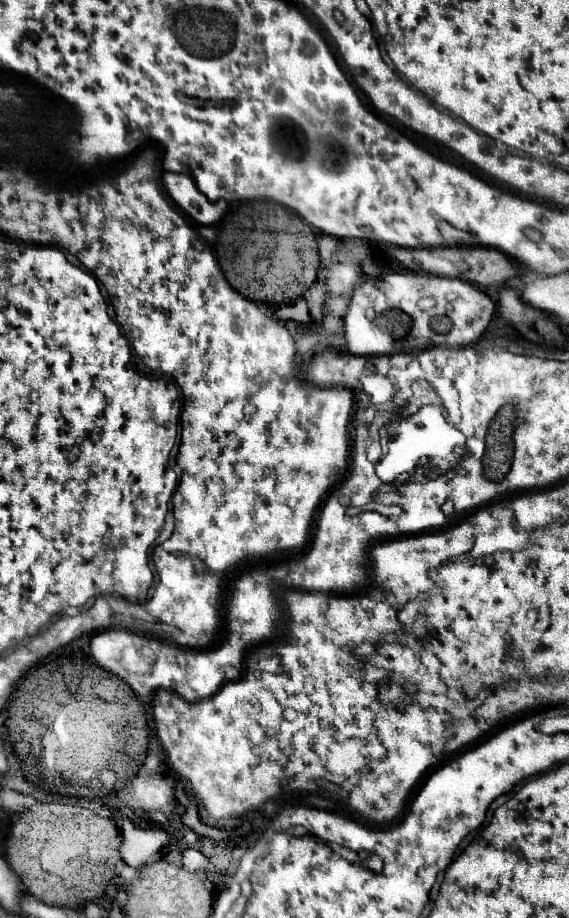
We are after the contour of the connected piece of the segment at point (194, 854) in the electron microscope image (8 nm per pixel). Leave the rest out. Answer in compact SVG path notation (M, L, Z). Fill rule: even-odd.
M191 847L183 853L182 864L187 870L201 870L205 874L214 874L214 865L206 859L197 847Z

